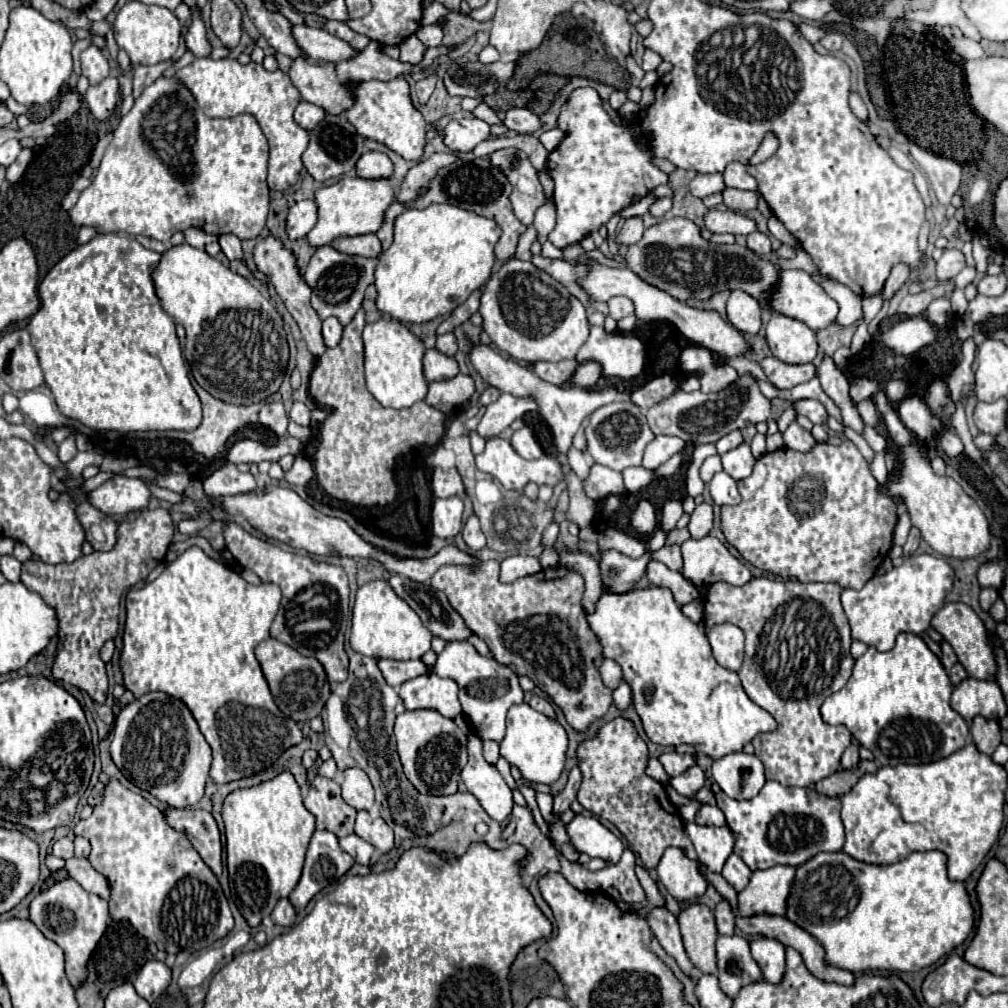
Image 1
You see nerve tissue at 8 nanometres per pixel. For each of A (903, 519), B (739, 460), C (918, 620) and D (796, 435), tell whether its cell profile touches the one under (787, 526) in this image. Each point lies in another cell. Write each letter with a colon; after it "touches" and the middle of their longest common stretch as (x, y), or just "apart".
A: touches (893, 530)
B: touches (751, 473)
C: touches (862, 586)
D: touches (801, 451)

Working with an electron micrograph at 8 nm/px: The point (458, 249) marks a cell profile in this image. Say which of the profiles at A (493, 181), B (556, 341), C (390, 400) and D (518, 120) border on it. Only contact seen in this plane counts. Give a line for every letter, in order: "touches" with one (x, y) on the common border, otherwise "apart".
A: touches (467, 210)
B: touches (487, 280)
C: touches (392, 318)
D: apart

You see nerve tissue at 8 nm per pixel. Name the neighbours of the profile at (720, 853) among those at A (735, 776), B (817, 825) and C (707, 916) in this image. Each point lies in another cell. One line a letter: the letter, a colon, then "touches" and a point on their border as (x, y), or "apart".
A: apart
B: touches (733, 836)
C: apart

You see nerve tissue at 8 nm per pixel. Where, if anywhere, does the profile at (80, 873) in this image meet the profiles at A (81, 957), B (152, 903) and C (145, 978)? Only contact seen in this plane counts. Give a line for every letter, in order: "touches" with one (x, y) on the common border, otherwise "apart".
A: touches (87, 890)
B: touches (102, 875)
C: apart

